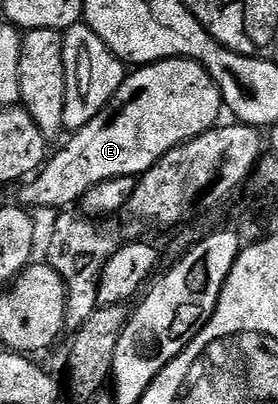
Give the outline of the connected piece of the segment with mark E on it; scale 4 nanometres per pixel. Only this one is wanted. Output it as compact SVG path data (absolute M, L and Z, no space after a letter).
M171 57L168 61L155 61L152 65L137 68L125 76L116 96L108 102L103 111L94 115L94 119L90 119L86 127L75 130L69 136L72 138L53 157L51 154L45 160L39 172L19 186L19 189L21 188L19 204L31 207L33 210L64 211L80 203L96 184L119 177L139 178L141 173L154 167L154 163L158 163L158 159L162 159L166 151L178 147L183 141L202 135L207 129L217 128L221 120L220 113L222 114L222 102L218 87L197 61L188 61L184 57Z

